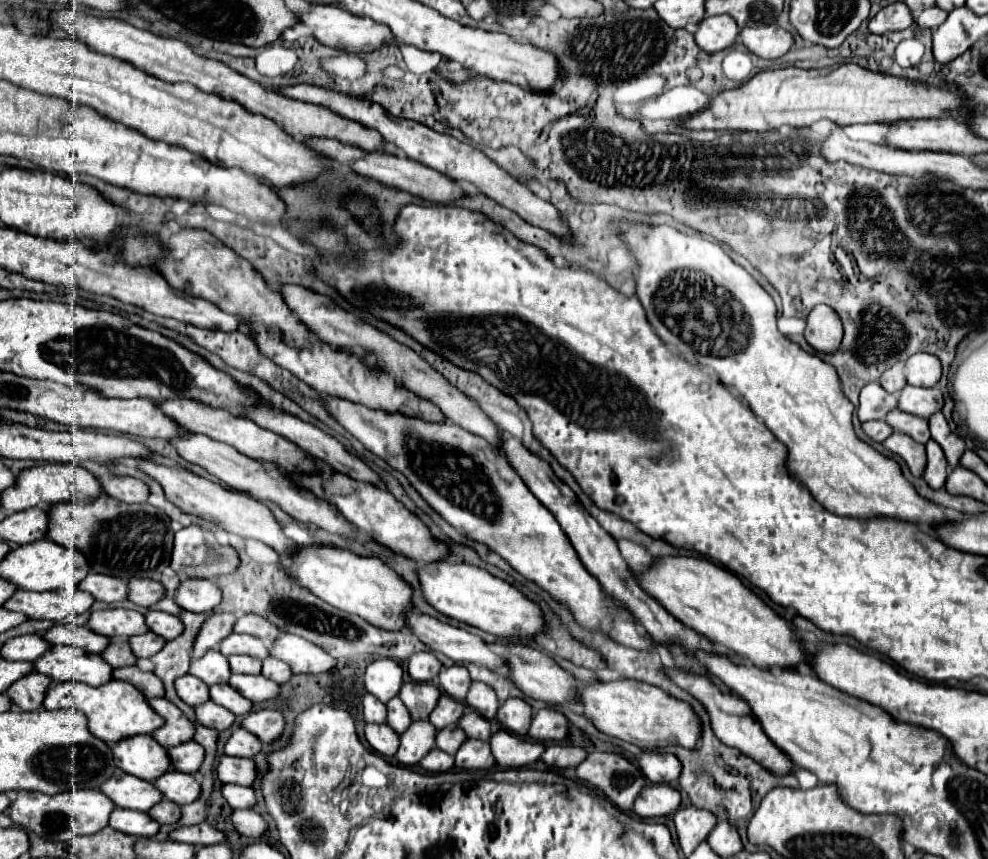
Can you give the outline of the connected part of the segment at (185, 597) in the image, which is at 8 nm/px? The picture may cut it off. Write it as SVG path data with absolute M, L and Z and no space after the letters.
M182 579L176 593L176 603L192 613L212 613L220 601L220 589L210 579Z

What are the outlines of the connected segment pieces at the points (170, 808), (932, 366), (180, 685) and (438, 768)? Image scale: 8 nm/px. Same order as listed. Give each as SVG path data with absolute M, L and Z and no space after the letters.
M164 799L164 801L158 803L156 807L152 807L150 815L152 815L152 819L156 819L158 823L178 823L180 817L182 817L182 811L180 811L180 805Z
M916 353L906 361L906 381L916 387L934 387L942 377L942 363L936 355Z
M184 675L184 677L176 679L176 691L192 707L206 703L210 699L208 685L204 685L200 679L196 679L192 675Z
M432 749L422 761L420 765L430 771L430 773L444 773L444 771L450 771L454 767L454 757L440 751L440 749Z

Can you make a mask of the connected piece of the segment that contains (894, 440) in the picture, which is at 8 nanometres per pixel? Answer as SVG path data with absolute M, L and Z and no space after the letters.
M892 433L886 441L884 441L884 447L896 455L900 455L914 477L922 477L924 473L924 467L926 467L926 449L924 445L916 443L912 437L904 435L904 433Z

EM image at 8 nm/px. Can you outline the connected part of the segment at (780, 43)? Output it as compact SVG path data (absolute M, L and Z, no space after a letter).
M778 25L746 27L740 31L740 41L762 59L778 59L794 47L792 33Z

